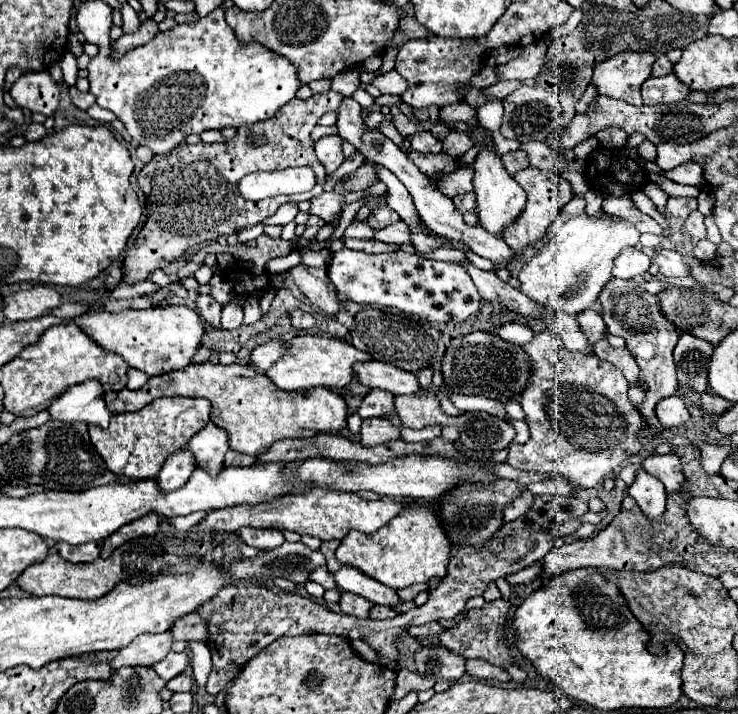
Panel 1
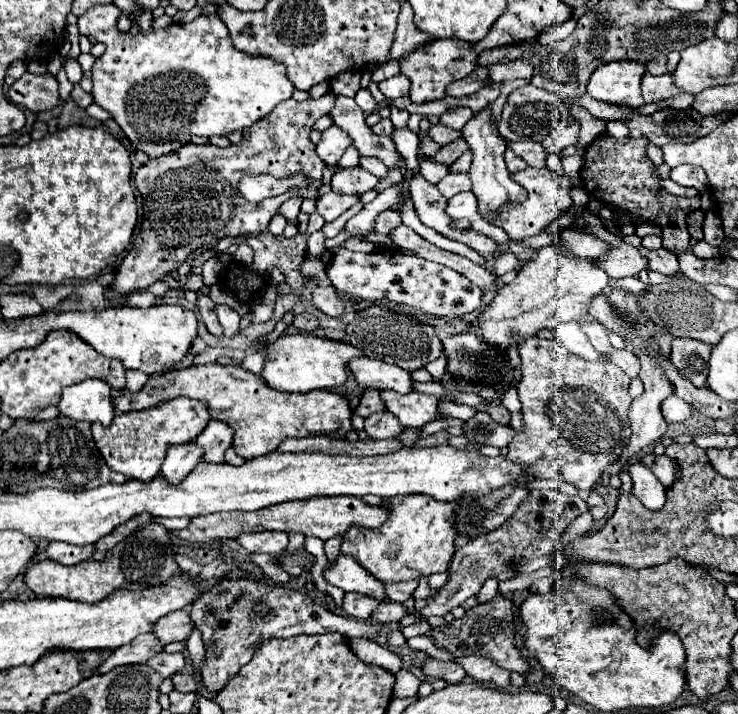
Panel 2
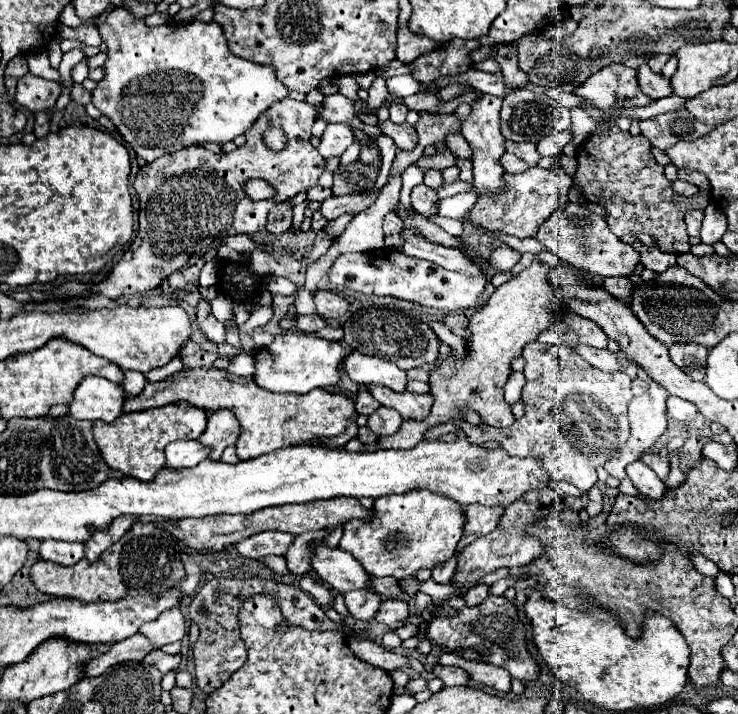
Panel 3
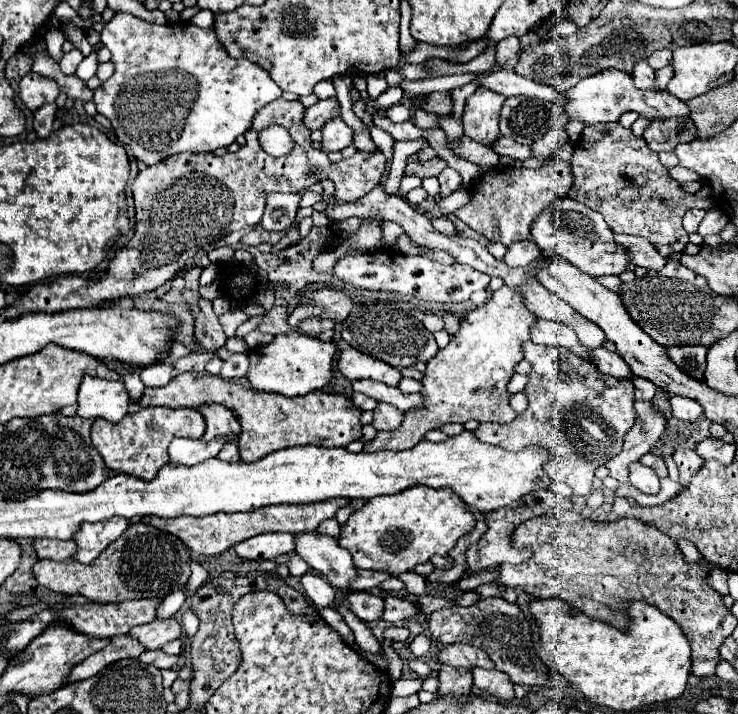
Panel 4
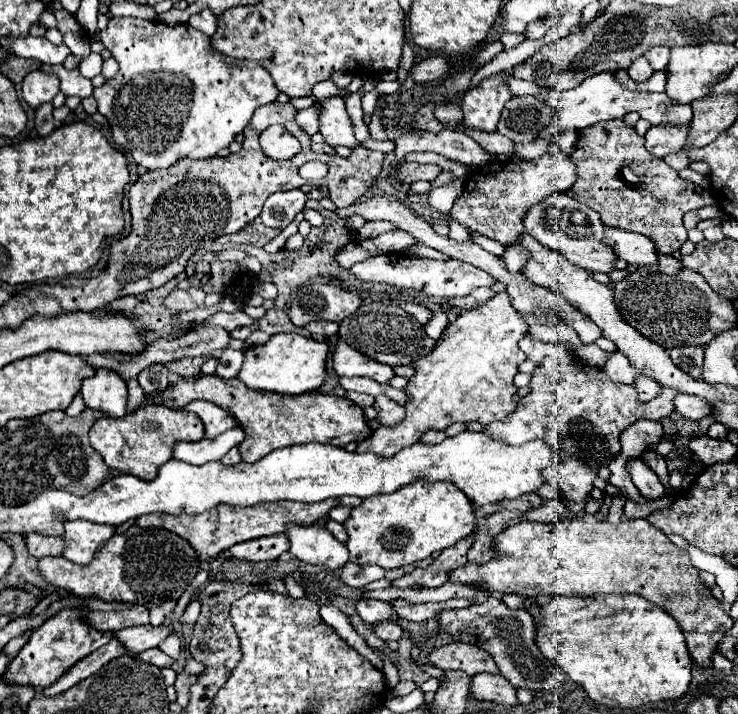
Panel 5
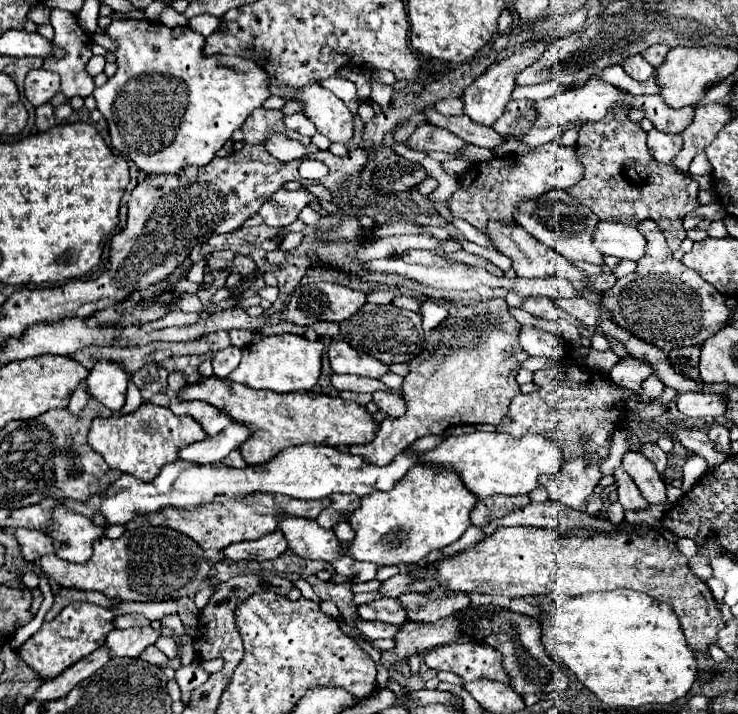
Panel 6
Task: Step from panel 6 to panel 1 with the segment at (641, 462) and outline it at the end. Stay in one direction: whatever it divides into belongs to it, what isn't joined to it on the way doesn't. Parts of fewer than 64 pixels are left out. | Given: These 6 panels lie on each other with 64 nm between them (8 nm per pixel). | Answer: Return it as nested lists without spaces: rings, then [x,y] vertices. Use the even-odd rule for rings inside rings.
[[[638,472],[634,484],[628,488],[628,494],[638,502],[640,510],[646,518],[654,520],[656,516],[662,516],[666,510],[666,492],[660,480],[656,480],[648,472]]]

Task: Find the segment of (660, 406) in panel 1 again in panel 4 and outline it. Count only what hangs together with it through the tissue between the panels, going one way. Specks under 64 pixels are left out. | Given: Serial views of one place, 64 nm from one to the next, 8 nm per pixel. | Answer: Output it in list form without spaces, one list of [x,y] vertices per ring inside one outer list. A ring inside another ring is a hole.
[[[670,396],[670,408],[672,408],[672,416],[678,420],[696,420],[702,416],[700,404],[682,396]]]

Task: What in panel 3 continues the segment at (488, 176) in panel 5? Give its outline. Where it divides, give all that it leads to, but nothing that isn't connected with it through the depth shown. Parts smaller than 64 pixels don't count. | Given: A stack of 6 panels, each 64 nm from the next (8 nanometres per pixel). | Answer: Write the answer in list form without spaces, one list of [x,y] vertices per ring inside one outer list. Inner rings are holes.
[[[536,166],[528,168],[522,174],[506,174],[506,180],[508,192],[504,192],[500,200],[484,200],[484,196],[480,196],[470,210],[470,220],[488,230],[500,230],[516,238],[534,236],[544,220],[548,220],[556,210],[564,210],[568,206],[568,190],[574,184],[562,166],[556,166],[552,170]]]

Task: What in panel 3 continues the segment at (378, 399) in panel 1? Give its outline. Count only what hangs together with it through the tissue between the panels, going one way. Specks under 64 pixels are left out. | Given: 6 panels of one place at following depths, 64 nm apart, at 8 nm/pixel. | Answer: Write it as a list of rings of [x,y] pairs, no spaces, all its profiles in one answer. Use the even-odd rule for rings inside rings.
[[[360,390],[360,392],[358,392],[358,400],[356,400],[356,412],[358,412],[358,414],[364,414],[364,416],[370,416],[376,408],[380,408],[378,400],[376,400],[370,392]]]

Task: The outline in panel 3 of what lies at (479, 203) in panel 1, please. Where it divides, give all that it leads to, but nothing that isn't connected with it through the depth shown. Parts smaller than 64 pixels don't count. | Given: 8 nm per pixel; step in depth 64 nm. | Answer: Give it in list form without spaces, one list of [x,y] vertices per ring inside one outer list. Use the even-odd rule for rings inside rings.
[[[484,94],[474,106],[472,114],[462,122],[462,136],[470,144],[474,156],[472,156],[472,172],[474,172],[474,190],[478,196],[494,196],[500,194],[506,188],[504,180],[504,168],[502,168],[502,154],[504,150],[504,136],[500,134],[500,106],[502,98]]]

